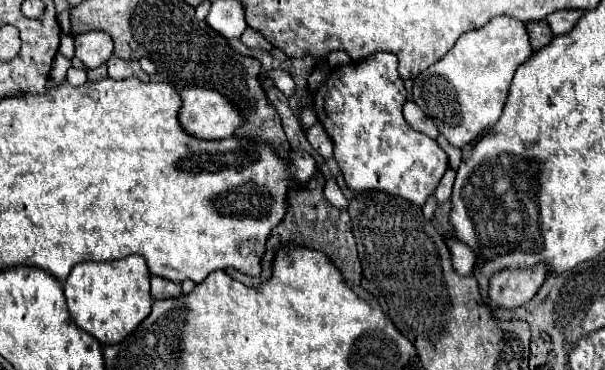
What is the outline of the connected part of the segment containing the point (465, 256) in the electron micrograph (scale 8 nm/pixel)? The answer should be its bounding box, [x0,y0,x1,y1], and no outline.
[446,238,476,276]

